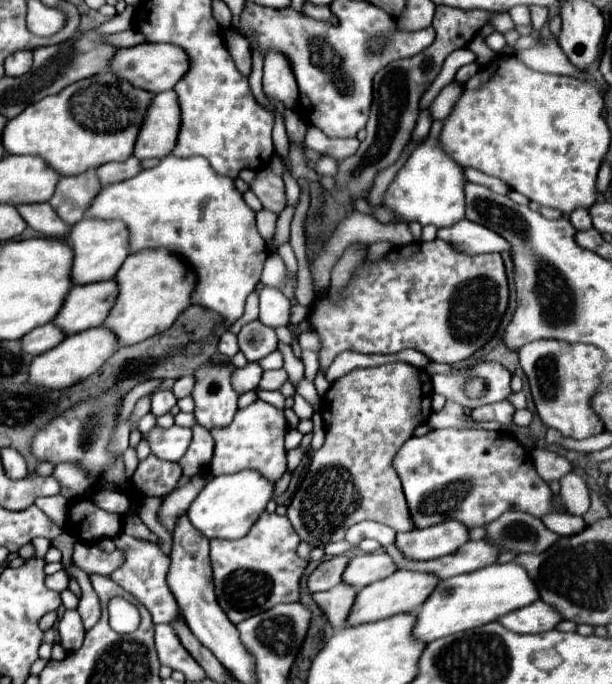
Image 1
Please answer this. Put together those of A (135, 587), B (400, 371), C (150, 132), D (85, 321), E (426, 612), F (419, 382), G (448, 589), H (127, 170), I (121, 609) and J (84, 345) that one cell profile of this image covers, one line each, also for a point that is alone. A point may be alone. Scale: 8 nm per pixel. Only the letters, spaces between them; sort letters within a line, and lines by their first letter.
A
B F
C
D
E G
H
I
J

